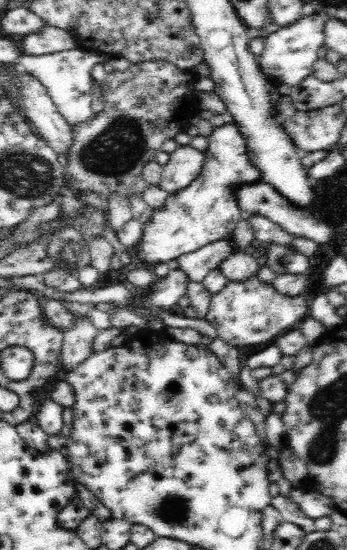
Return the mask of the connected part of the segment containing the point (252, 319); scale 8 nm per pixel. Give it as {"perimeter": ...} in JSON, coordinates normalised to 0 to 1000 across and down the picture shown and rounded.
{"perimeter":[[[744,504],[703,511],[657,511],[637,529],[608,535],[591,580],[625,598],[631,616],[669,631],[744,629],[818,607],[890,569],[893,545],[870,536],[813,536],[787,516],[749,513]]]}

